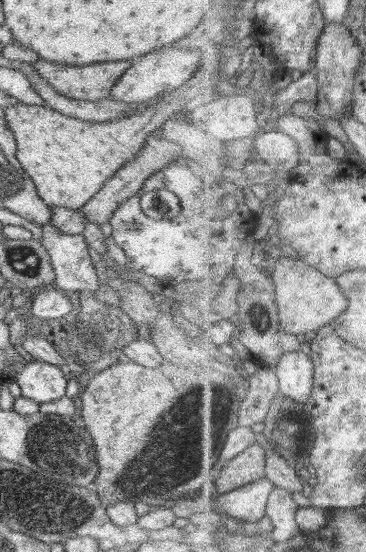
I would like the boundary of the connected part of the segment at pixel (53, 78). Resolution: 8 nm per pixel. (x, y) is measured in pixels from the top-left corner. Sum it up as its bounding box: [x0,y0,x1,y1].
[33,59,132,101]

